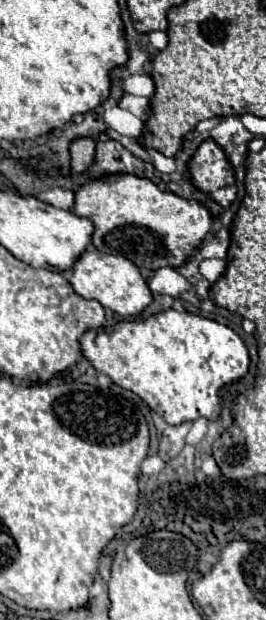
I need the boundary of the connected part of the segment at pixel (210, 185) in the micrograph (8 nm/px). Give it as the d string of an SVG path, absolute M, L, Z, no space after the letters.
M206 140L198 146L188 162L186 174L198 190L208 194L222 208L230 206L236 196L232 166L214 140Z

